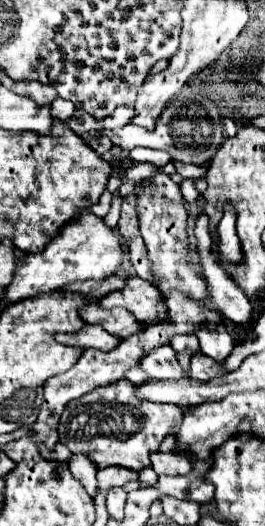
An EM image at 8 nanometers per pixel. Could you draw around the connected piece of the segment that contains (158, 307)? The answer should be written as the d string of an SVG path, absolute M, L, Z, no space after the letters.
M132 276L132 278L128 278L128 284L124 290L106 294L98 304L102 308L122 306L122 308L130 310L138 322L146 322L150 326L162 324L168 320L168 308L162 302L162 296L158 294L158 290L154 290L154 288L156 288L154 284L150 284L138 276Z

